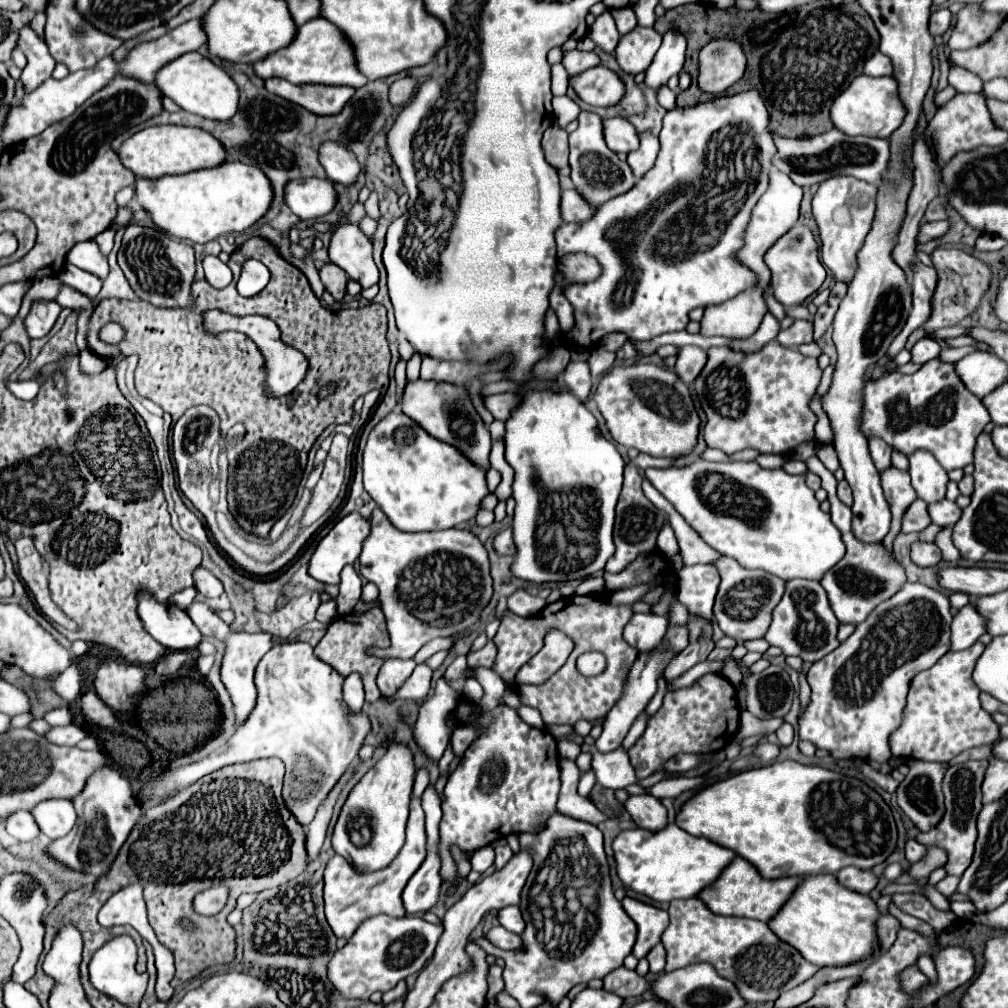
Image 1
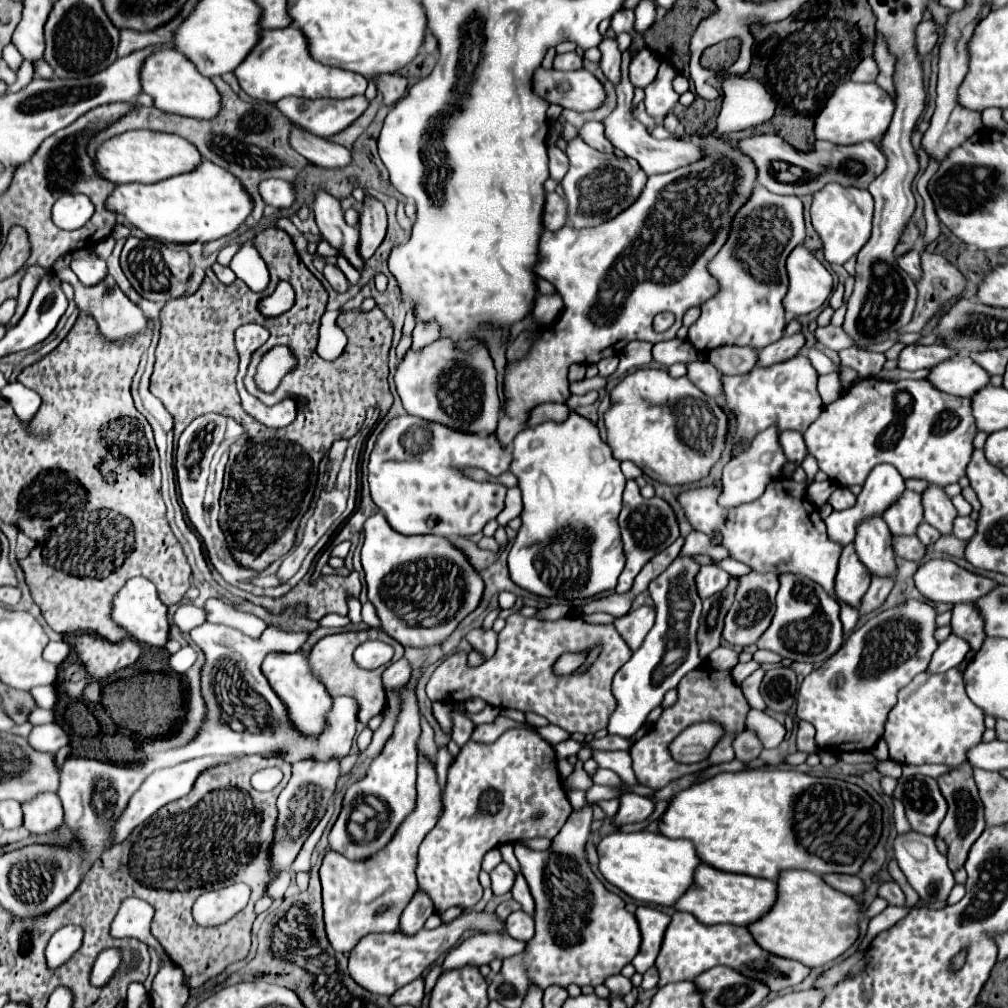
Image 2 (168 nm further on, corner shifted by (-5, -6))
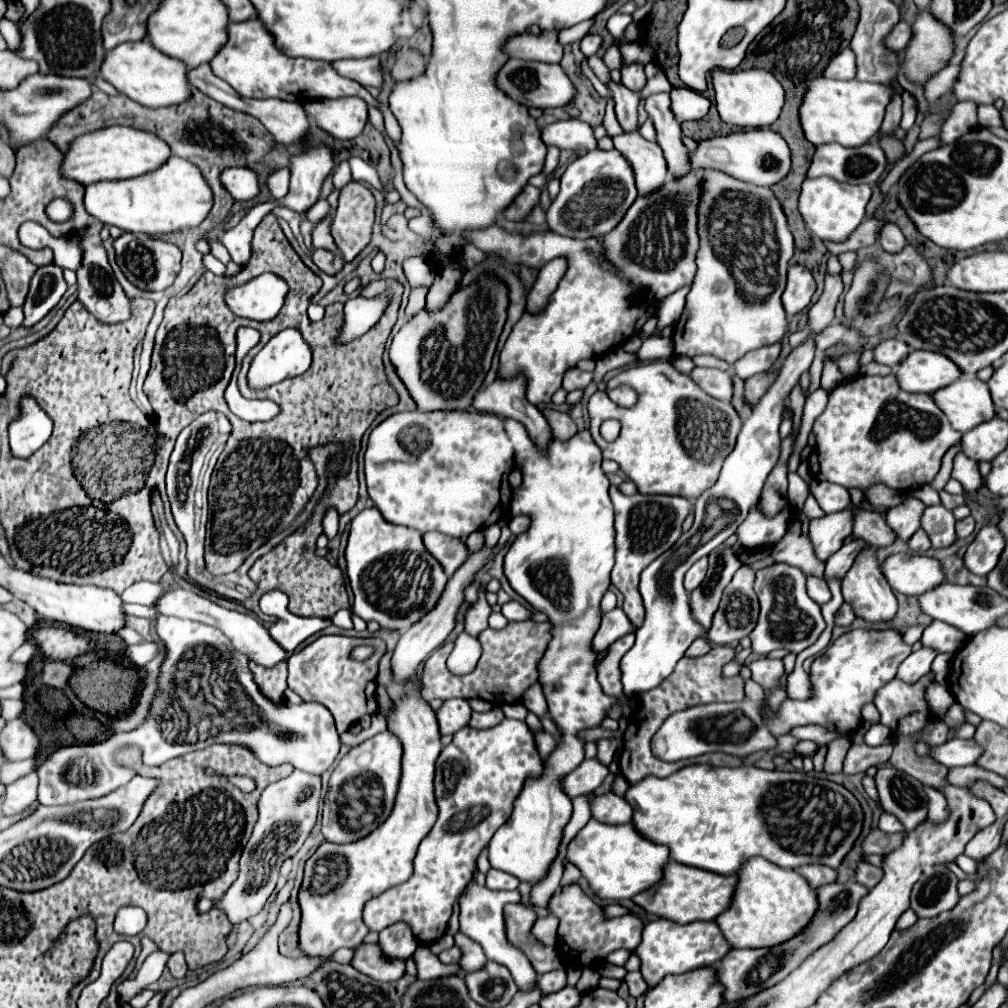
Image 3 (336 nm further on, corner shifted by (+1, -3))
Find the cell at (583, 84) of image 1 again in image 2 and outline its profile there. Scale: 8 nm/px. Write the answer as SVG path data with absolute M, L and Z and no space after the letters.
M538 66L530 84L534 94L538 94L542 100L576 112L596 110L606 98L602 84L584 68L574 72L560 72Z

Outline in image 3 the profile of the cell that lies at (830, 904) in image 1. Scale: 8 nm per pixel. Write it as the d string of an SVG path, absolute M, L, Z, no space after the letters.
M752 859L744 871L738 871L740 883L732 907L716 917L724 937L734 949L762 949L782 945L802 933L818 911L816 891L794 869L782 869L766 859Z

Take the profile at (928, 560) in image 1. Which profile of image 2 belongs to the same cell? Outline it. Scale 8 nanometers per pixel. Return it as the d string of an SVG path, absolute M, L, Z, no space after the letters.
M892 536L892 548L896 556L902 556L906 560L920 560L926 552L916 536Z

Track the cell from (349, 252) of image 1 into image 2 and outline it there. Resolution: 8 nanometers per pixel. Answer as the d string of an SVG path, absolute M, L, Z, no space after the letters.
M318 188L314 192L312 210L322 238L328 240L332 246L340 248L350 264L362 270L362 258L358 256L358 230L344 222L340 202L326 190Z

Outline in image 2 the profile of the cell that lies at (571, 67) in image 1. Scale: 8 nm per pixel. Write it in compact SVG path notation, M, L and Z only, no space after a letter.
M568 52L568 54L556 54L552 66L556 70L580 70L582 68L582 58L576 52Z

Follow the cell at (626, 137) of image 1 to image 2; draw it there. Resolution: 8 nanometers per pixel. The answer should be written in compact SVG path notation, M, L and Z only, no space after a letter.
M586 122L584 126L578 128L578 136L592 148L600 152L614 152L614 146L606 140L604 136L604 126L602 122Z

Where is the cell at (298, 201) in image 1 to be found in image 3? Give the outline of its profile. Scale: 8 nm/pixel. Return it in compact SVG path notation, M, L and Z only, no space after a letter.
M232 167L222 175L224 187L236 201L254 201L260 195L258 173L244 167Z

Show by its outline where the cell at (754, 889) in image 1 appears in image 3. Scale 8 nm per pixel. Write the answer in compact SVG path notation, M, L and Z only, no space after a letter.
M670 861L666 863L662 881L650 891L636 895L632 901L644 907L648 913L672 919L676 923L712 921L730 907L736 893L736 885L738 885L738 875L718 875L706 869L688 867L688 865Z

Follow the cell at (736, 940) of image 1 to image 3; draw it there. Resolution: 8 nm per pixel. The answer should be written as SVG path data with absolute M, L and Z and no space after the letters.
M656 919L644 927L642 943L636 947L636 953L642 961L642 975L650 987L656 987L666 975L672 973L686 973L700 967L714 967L732 945L722 935L720 927L714 921L694 921L688 925L680 925L670 919Z

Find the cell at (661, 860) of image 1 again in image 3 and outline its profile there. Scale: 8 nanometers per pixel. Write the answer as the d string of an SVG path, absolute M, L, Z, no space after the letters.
M590 819L570 841L566 857L582 871L598 897L622 901L654 887L662 879L664 865L670 859L670 849L642 837L632 823L604 825L596 819Z

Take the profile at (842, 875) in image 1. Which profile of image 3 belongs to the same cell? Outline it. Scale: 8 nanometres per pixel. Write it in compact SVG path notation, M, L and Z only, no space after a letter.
M808 865L808 867L798 867L796 869L814 889L822 887L822 885L830 885L836 883L836 871L830 867L820 867L820 865Z

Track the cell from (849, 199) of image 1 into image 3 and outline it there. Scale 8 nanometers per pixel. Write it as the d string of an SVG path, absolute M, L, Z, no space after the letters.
M828 177L804 179L798 209L800 209L802 219L808 225L808 231L812 235L820 237L822 241L842 243L864 221L864 209L866 209L866 203L868 203L870 195L872 195L870 187L856 187L856 185L848 185L848 183L836 183L834 179L828 179Z

